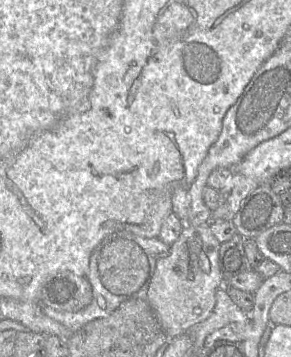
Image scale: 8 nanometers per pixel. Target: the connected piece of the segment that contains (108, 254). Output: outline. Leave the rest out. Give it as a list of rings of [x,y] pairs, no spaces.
[[[127,231],[110,234],[93,249],[90,255],[86,279],[92,287],[91,303],[77,312],[58,311],[47,306],[41,306],[41,310],[75,333],[87,323],[107,317],[127,300],[146,300],[156,262],[167,256],[169,252],[170,245],[159,238],[144,238]]]

